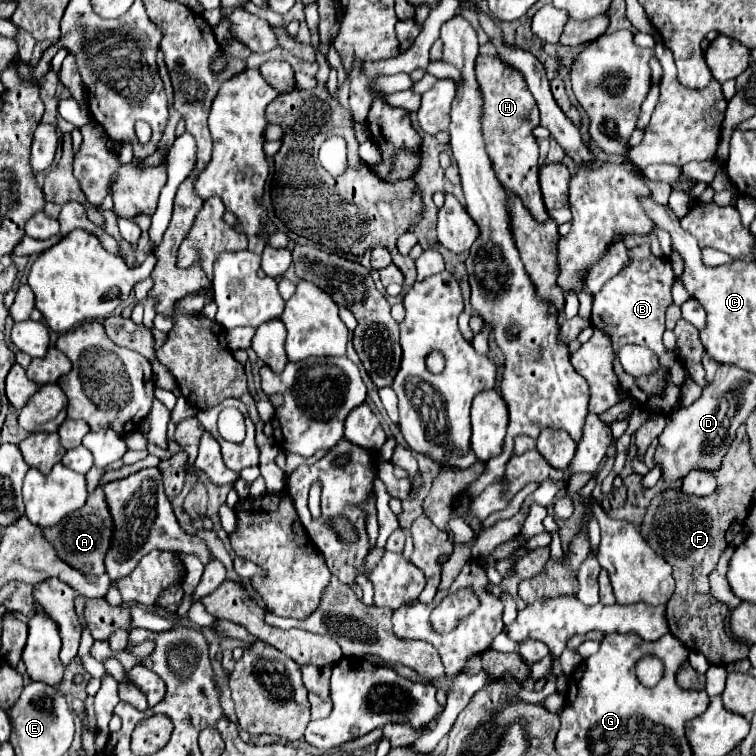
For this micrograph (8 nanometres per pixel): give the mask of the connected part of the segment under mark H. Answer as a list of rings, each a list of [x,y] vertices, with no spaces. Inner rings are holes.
[[[478,56],[476,80],[484,92],[486,104],[482,116],[482,130],[496,178],[504,188],[520,194],[522,202],[536,220],[548,220],[550,216],[546,212],[538,184],[538,142],[532,134],[532,130],[538,126],[538,112],[536,100],[532,100],[532,94],[524,84],[524,76],[520,76],[520,72],[516,72],[516,68],[512,68],[510,64],[504,64],[504,60],[500,60],[498,56]]]

